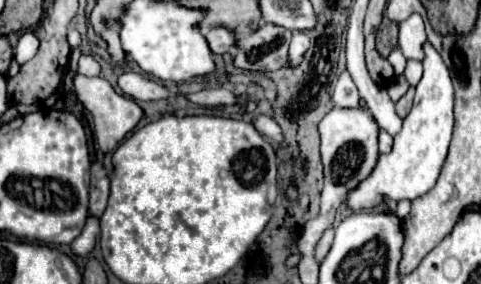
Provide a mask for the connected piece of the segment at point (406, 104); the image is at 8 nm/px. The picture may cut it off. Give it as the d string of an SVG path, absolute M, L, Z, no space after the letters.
M411 87L397 103L395 103L395 109L397 109L397 115L403 119L407 113L409 113L409 109L411 109L411 103L413 103L413 95L415 95L415 89Z

